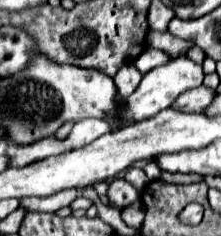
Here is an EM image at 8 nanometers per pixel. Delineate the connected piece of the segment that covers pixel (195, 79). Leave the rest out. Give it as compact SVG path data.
M175 57L175 59L167 61L165 65L151 69L149 73L143 75L139 87L127 97L127 109L123 109L123 113L119 113L119 125L117 127L131 125L135 121L153 117L155 113L171 107L173 101L181 93L185 93L185 91L189 91L193 87L199 87L201 83L203 83L203 69L201 69L201 65L197 65L195 61L191 61L187 57Z

